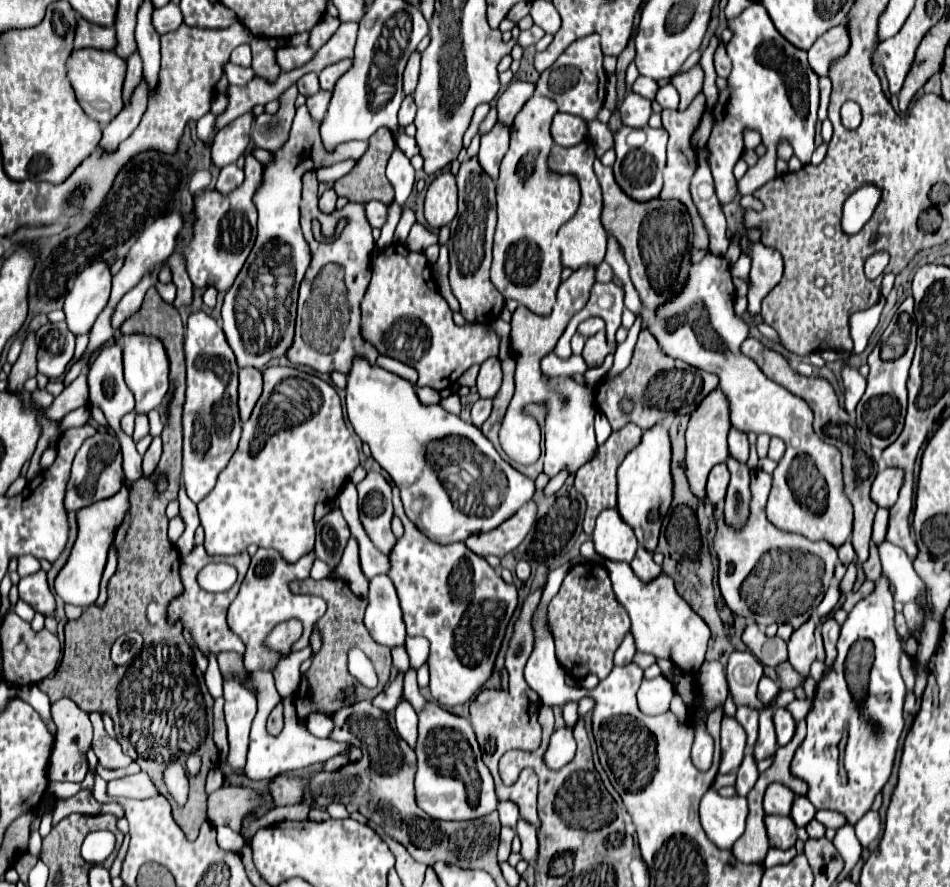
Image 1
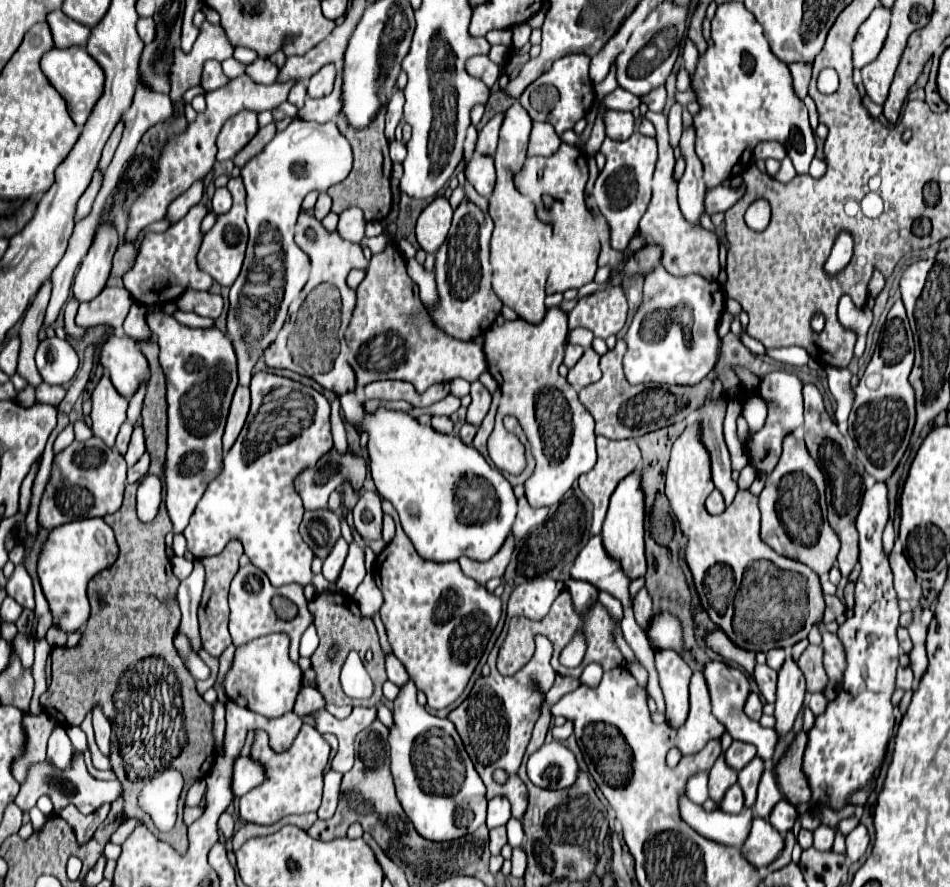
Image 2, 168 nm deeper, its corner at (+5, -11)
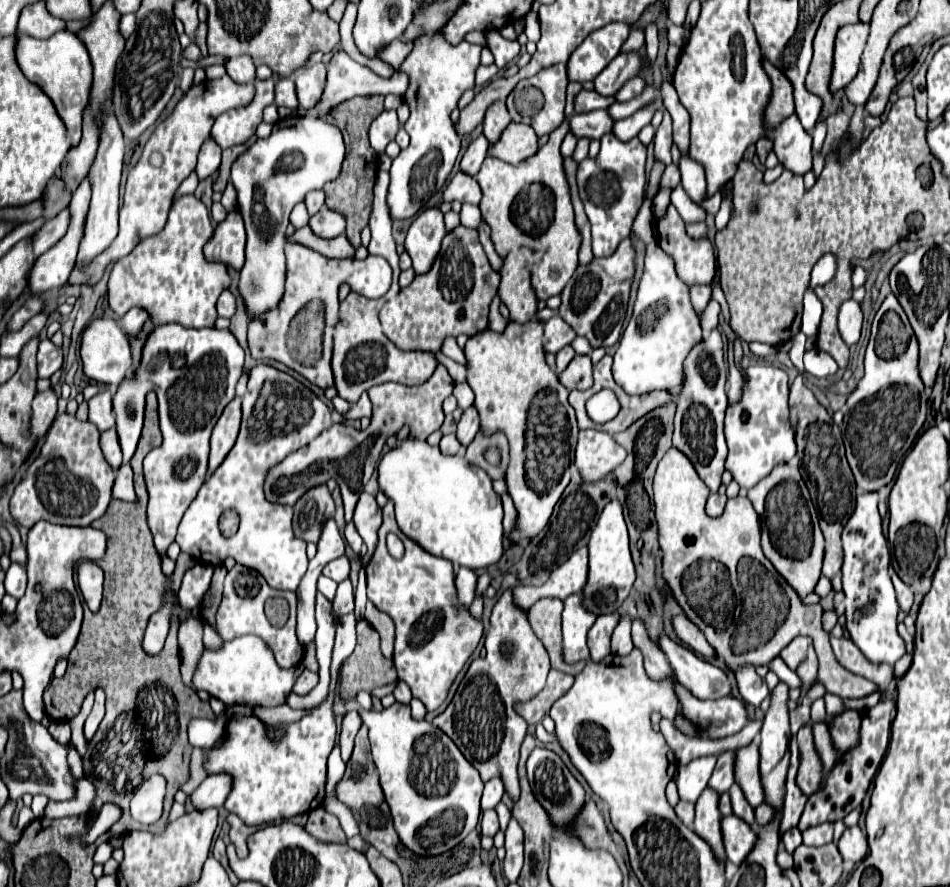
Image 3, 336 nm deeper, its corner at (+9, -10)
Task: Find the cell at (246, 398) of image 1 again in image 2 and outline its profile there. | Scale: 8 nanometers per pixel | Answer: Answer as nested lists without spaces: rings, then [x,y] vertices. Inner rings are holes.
[[[237,385],[233,401],[231,401],[231,409],[229,409],[229,417],[227,417],[227,427],[225,427],[225,435],[223,435],[223,451],[229,451],[231,445],[235,443],[235,439],[239,437],[247,413],[249,413],[249,405],[251,405],[251,395],[249,395],[249,387]]]

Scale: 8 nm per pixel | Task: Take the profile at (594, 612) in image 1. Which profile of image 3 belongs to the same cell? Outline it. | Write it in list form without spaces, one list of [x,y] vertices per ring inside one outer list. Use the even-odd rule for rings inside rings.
[[[539,598],[529,610],[527,618],[537,634],[537,638],[543,642],[545,650],[549,652],[551,666],[567,672],[567,674],[579,674],[583,670],[585,662],[575,662],[567,664],[563,660],[563,644],[561,644],[561,612],[563,612],[563,602],[559,598]]]

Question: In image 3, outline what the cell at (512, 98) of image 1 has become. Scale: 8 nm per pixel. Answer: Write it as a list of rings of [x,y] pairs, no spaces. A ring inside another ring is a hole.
[[[481,134],[477,140],[473,140],[467,148],[467,152],[463,154],[463,160],[461,160],[461,172],[469,174],[469,176],[475,176],[487,156],[487,138]]]

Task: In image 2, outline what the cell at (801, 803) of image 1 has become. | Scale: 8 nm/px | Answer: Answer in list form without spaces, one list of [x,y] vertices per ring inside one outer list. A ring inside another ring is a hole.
[[[779,801],[779,803],[775,805],[771,817],[769,817],[769,823],[771,823],[781,835],[785,835],[787,831],[793,829],[795,819],[799,819],[797,809],[795,809],[791,803],[787,803],[787,801]]]

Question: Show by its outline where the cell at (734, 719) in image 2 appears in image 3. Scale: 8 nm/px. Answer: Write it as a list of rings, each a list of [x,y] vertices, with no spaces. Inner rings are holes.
[[[665,634],[659,636],[657,646],[661,646],[661,650],[665,652],[677,682],[683,684],[691,694],[695,694],[701,700],[705,698],[717,700],[729,696],[731,684],[727,674],[721,668],[697,658],[691,650],[673,642]]]

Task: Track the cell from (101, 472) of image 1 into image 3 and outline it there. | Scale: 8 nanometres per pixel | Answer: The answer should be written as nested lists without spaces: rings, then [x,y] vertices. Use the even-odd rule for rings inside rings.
[[[65,412],[55,418],[45,438],[39,456],[15,486],[9,502],[11,518],[25,528],[31,528],[39,520],[63,526],[89,526],[105,514],[115,480],[113,468],[103,458],[99,446],[99,430],[95,424],[81,422]]]

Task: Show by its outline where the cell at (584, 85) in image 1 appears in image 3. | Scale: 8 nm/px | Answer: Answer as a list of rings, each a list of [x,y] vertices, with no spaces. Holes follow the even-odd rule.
[[[555,64],[551,68],[541,70],[539,74],[521,80],[517,84],[517,88],[507,96],[507,110],[513,118],[513,122],[521,122],[527,124],[535,130],[537,136],[543,134],[551,134],[555,128],[561,126],[561,122],[565,120],[565,88],[567,88],[567,66],[565,64]]]

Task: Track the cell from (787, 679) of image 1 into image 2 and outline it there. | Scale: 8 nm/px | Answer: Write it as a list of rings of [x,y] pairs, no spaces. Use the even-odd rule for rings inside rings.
[[[757,665],[753,673],[759,691],[767,703],[775,701],[775,691],[777,691],[777,671],[773,671],[769,665]]]

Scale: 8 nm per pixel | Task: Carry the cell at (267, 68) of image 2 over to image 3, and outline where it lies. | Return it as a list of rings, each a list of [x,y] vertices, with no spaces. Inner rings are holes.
[[[251,56],[229,58],[229,62],[225,62],[225,70],[235,82],[251,82],[251,80],[255,80],[255,64],[253,64]]]

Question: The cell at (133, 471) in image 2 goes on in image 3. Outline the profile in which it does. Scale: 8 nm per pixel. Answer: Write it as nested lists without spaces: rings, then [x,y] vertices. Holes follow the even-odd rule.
[[[123,464],[117,470],[117,478],[113,484],[113,498],[115,500],[125,500],[131,502],[135,500],[135,490],[133,490],[133,470],[129,464]]]

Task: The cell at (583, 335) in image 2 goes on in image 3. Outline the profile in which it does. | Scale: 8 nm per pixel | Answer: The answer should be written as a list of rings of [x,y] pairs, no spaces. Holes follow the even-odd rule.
[[[553,316],[545,322],[545,342],[543,342],[545,352],[555,354],[559,348],[571,344],[573,338],[575,338],[575,332],[571,330],[571,326],[567,326],[567,322],[563,322],[563,318]]]

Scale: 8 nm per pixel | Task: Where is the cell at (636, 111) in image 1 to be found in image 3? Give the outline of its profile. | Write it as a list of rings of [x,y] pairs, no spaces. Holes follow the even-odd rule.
[[[593,110],[587,114],[573,114],[569,118],[569,130],[577,138],[601,138],[609,134],[613,120],[605,110]]]

